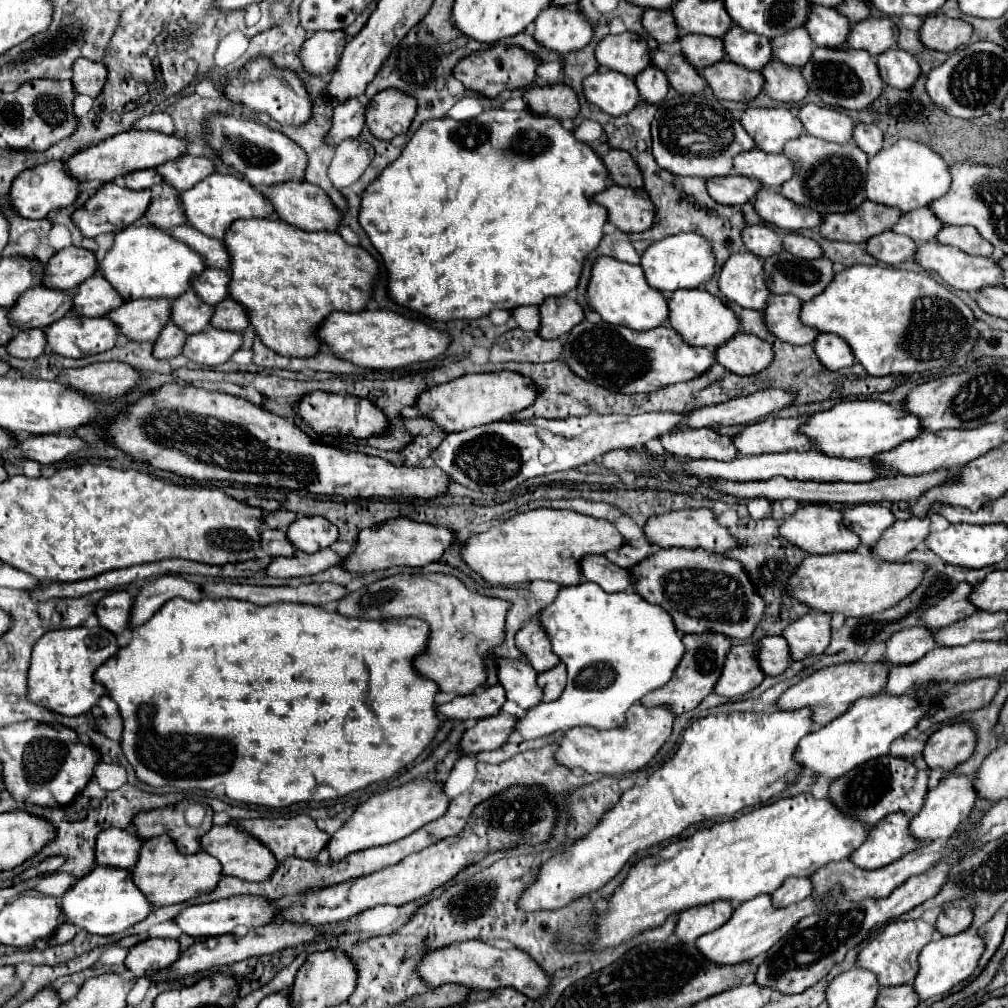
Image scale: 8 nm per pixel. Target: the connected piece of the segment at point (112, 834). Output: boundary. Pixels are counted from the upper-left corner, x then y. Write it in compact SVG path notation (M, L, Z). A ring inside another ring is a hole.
M106 829L96 841L96 865L132 869L142 841L132 829Z

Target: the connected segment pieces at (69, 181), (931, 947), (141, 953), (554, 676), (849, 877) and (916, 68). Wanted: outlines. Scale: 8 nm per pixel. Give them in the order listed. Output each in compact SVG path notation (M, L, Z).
M48 161L48 163L34 167L34 169L26 169L24 173L20 173L16 177L16 181L12 183L10 201L22 217L42 219L42 217L48 217L50 213L54 213L62 207L72 205L80 193L78 185L80 183L76 179L72 179L70 173L66 171L64 161Z
M962 931L962 933L952 935L952 937L936 937L936 939L932 939L922 949L922 953L918 957L920 973L914 979L914 989L920 995L920 999L924 1001L924 999L930 999L930 997L944 995L944 993L952 991L958 983L968 979L976 971L984 949L986 949L984 939L978 933L970 933L970 931Z
M148 939L130 949L124 965L134 973L134 977L146 977L170 967L178 955L180 943L176 939Z
M556 665L554 669L550 671L544 671L538 675L538 685L544 693L542 701L556 701L560 697L560 693L564 691L564 685L566 685L566 669L564 665Z
M930 841L924 849L916 851L916 853L908 853L904 855L902 859L886 865L886 867L880 867L880 869L874 869L874 871L866 871L866 869L860 869L856 867L852 861L844 859L844 861L838 861L838 863L828 863L824 865L822 869L818 869L810 879L814 883L814 895L820 897L820 893L828 893L828 889L832 889L834 885L842 885L844 887L844 897L842 899L848 899L848 901L860 901L860 899L866 899L866 897L872 897L872 899L880 899L880 897L888 897L896 887L900 887L908 877L912 875L920 875L924 873L926 869L930 869L932 865L936 865L938 861L942 861L944 857L948 855L948 849L942 841Z
M888 49L878 57L882 79L898 89L908 89L920 77L920 65L916 57L904 49Z

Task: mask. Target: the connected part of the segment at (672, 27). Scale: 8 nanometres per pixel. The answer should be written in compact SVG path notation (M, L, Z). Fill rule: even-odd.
M646 9L642 25L648 31L648 35L654 37L658 43L674 43L680 37L680 29L670 11Z

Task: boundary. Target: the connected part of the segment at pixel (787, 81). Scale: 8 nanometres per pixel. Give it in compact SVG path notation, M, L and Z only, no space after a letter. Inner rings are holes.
M772 59L762 69L762 75L766 77L764 89L776 101L800 103L808 95L808 83L804 81L798 67L790 67L790 65L784 65L782 61Z

